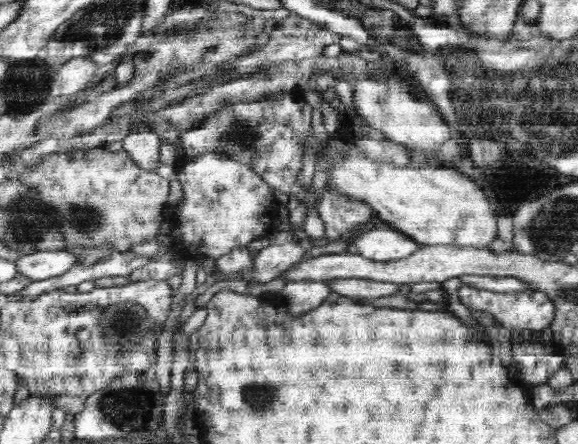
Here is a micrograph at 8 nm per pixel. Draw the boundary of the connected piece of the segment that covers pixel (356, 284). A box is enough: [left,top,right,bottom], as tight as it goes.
[325,278,399,299]

